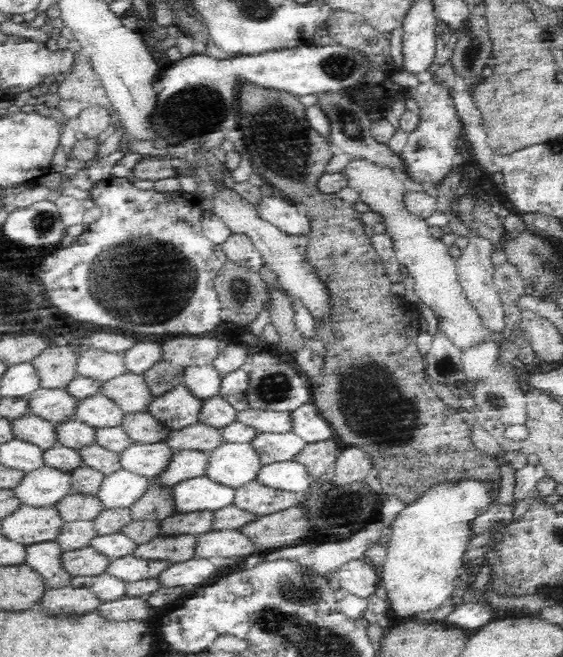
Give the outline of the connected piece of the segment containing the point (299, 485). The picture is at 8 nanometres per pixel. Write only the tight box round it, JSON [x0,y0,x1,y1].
[257,461,314,495]

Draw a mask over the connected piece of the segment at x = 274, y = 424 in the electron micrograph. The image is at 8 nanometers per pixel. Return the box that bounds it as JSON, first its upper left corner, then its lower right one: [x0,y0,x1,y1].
[238,408,293,433]

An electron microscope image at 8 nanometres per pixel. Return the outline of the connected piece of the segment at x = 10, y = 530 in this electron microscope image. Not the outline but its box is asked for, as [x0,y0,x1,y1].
[2,505,65,545]

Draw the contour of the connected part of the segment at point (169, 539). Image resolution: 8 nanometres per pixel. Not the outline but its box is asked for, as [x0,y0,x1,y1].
[134,535,196,564]

